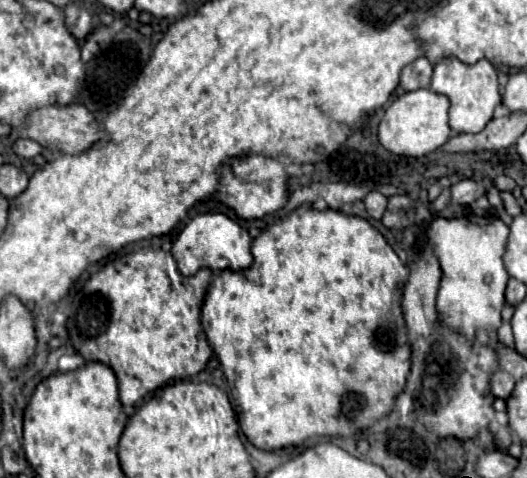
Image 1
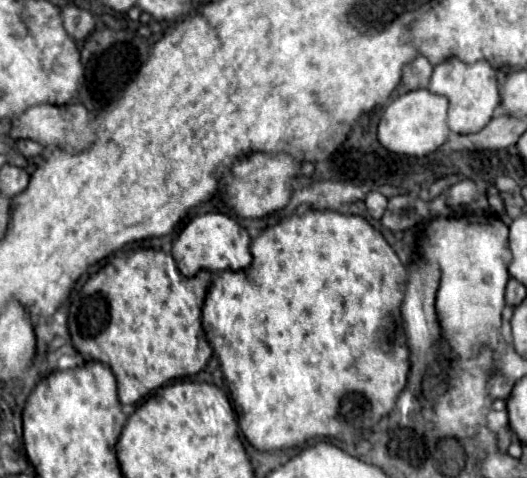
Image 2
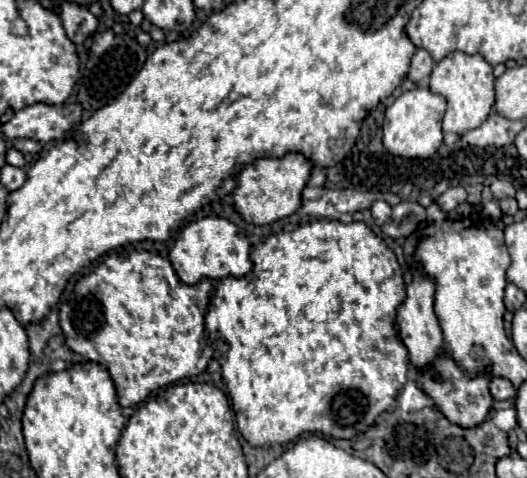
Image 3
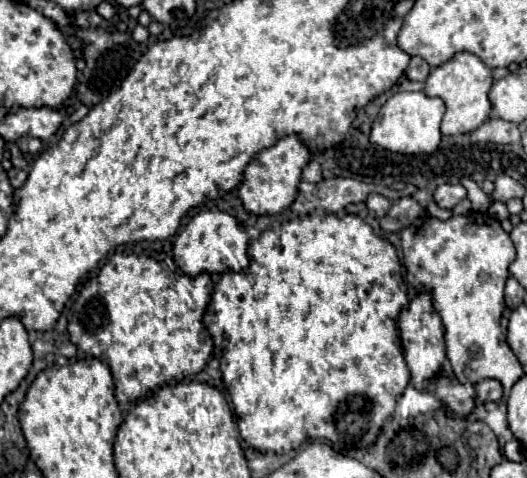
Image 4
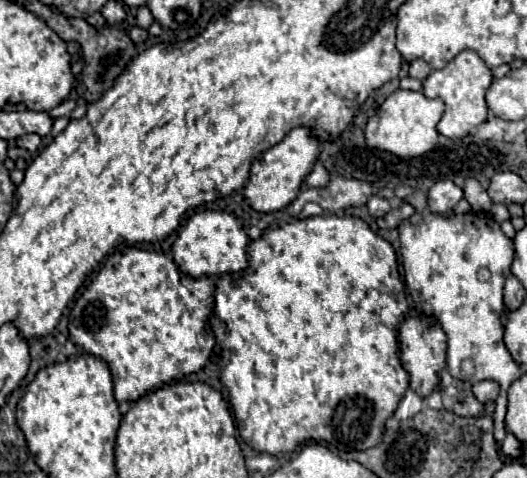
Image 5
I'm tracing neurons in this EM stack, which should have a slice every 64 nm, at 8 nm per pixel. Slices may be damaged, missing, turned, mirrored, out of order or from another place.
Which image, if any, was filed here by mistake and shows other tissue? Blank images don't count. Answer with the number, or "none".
none

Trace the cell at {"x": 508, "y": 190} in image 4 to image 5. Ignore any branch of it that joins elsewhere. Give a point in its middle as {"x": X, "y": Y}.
{"x": 506, "y": 188}

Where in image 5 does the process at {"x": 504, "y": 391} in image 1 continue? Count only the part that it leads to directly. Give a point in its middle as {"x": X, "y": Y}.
{"x": 486, "y": 391}

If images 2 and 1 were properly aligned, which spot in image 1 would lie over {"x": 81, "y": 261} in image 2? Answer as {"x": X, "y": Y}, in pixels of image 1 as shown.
{"x": 81, "y": 261}

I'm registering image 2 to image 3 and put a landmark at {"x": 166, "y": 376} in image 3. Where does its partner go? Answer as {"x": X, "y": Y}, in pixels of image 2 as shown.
{"x": 165, "y": 373}

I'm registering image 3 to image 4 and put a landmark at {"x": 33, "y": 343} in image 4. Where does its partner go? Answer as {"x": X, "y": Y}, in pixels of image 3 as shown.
{"x": 27, "y": 344}

